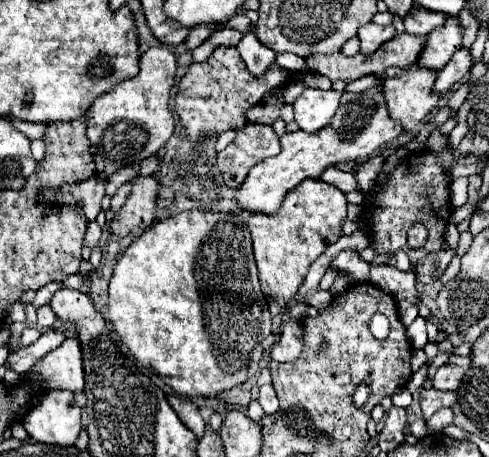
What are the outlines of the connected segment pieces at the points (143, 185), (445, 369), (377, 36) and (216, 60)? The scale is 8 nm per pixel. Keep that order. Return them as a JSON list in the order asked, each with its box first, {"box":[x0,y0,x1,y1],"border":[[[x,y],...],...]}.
[{"box":[112,176,158,238],"border":[[[136,176],[132,180],[132,192],[126,204],[114,216],[112,236],[114,238],[134,236],[152,226],[158,218],[156,198],[158,198],[158,180],[154,176]]]},{"box":[432,354,470,392],"border":[[[452,354],[452,358],[448,360],[448,364],[440,366],[432,378],[432,386],[440,392],[454,392],[460,386],[462,376],[468,370],[470,360],[468,358],[460,358],[456,354]]]},{"box":[358,24,396,54],"border":[[[366,24],[358,30],[360,40],[360,54],[372,54],[376,52],[384,42],[396,36],[394,26],[378,26],[378,24]]]},{"box":[176,46,290,140],"border":[[[220,46],[212,52],[206,62],[192,64],[186,76],[180,80],[180,90],[176,96],[176,112],[186,126],[190,138],[202,140],[204,134],[222,134],[226,130],[238,130],[246,124],[246,110],[262,102],[264,94],[274,88],[284,88],[290,80],[290,72],[272,64],[262,78],[254,78],[244,60],[240,58],[238,50]]]}]

